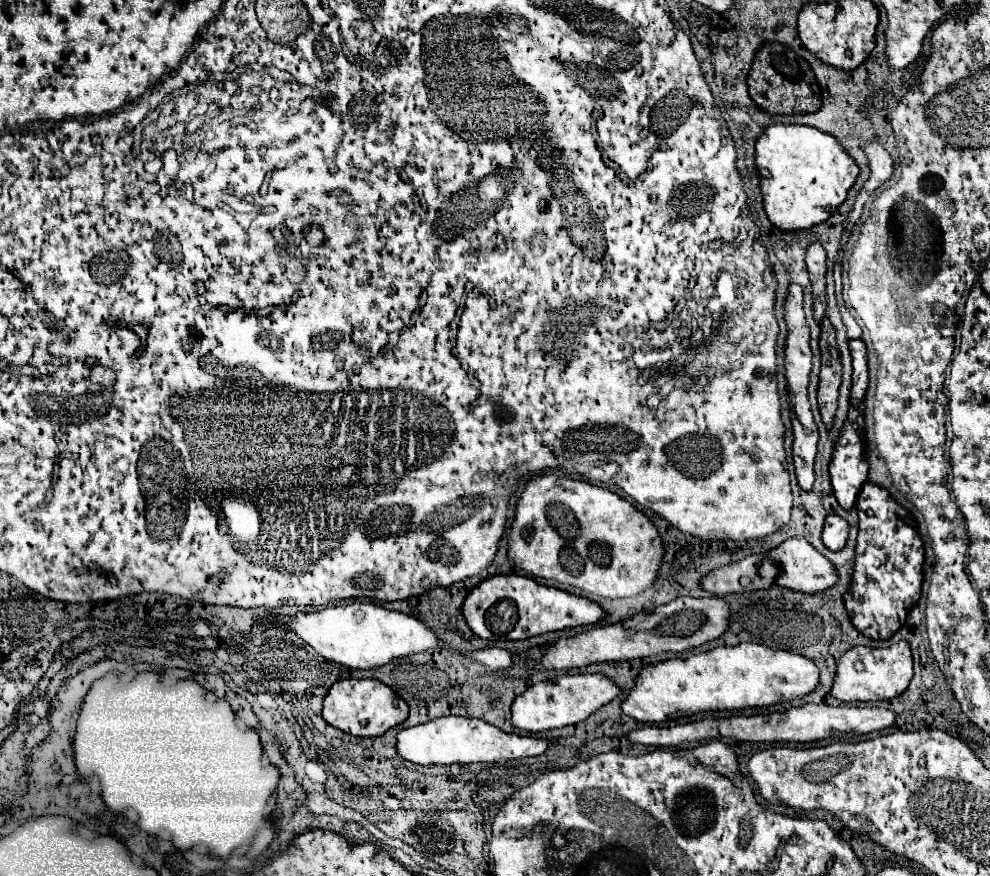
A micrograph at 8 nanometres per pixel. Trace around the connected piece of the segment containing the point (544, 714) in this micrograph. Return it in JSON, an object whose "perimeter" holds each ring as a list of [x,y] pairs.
{"perimeter":[[[560,675],[554,681],[534,683],[514,699],[512,725],[528,733],[574,725],[590,717],[602,705],[610,703],[616,695],[620,695],[620,687],[614,685],[610,679],[606,679],[604,675]]]}

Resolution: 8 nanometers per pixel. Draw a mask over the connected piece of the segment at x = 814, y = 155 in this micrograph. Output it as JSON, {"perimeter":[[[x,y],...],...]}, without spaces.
{"perimeter":[[[768,125],[756,139],[754,155],[764,211],[780,229],[808,229],[826,221],[844,203],[860,171],[836,139],[808,125]]]}

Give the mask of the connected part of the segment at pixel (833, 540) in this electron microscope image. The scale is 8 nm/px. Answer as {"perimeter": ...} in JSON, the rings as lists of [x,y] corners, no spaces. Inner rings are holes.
{"perimeter":[[[828,515],[822,529],[822,543],[830,551],[840,551],[844,549],[846,539],[848,539],[848,523],[840,515]]]}

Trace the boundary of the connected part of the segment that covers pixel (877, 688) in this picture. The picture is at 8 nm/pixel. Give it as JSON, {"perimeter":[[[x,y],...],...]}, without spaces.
{"perimeter":[[[906,641],[894,643],[886,649],[868,649],[868,647],[852,647],[836,661],[836,677],[830,689],[830,695],[838,701],[878,701],[892,699],[906,691],[912,679],[912,653]]]}

